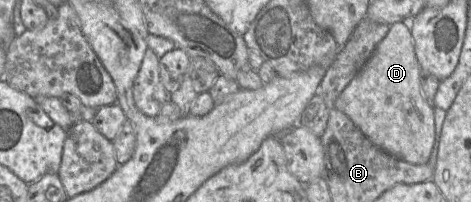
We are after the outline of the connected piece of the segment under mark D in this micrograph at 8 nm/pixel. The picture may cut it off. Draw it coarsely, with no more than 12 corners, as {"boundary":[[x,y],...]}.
{"boundary":[[393,23],[335,100],[374,145],[428,163],[434,106]]}

